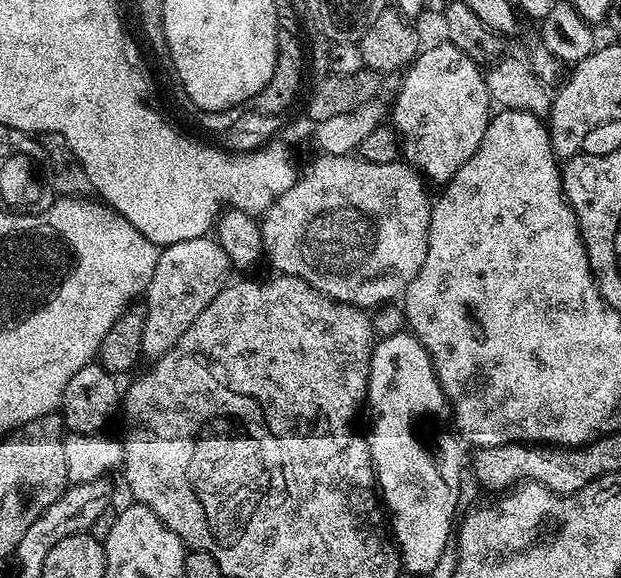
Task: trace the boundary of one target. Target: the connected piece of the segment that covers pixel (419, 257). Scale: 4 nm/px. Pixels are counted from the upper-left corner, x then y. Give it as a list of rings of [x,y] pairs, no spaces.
[[[320,154],[315,158],[305,172],[303,169],[294,186],[262,214],[260,233],[267,263],[272,263],[279,275],[302,278],[340,304],[373,310],[379,304],[399,301],[418,270],[422,270],[428,249],[434,200],[431,195],[428,197],[425,177],[407,162],[375,164],[355,155]]]

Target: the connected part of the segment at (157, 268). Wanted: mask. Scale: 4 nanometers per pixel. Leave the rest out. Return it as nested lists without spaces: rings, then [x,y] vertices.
[[[208,236],[190,238],[186,242],[165,244],[154,266],[154,274],[148,283],[144,329],[142,330],[142,353],[145,357],[164,356],[176,347],[190,326],[214,302],[214,298],[230,283],[230,265],[226,250]]]

